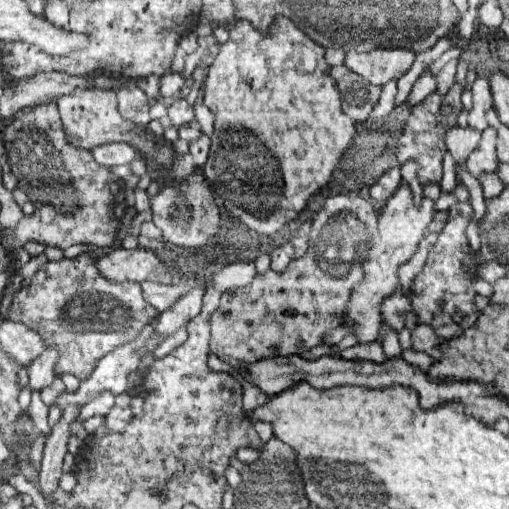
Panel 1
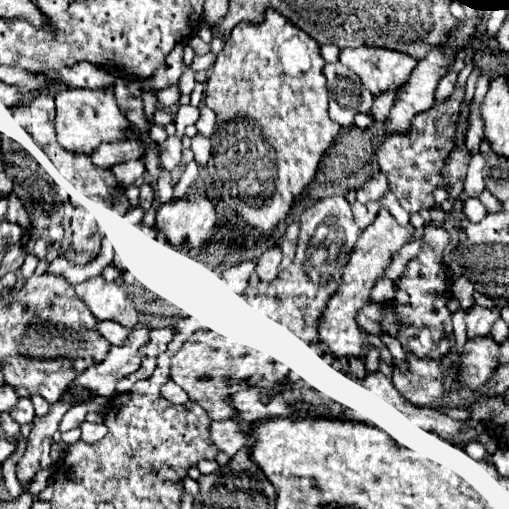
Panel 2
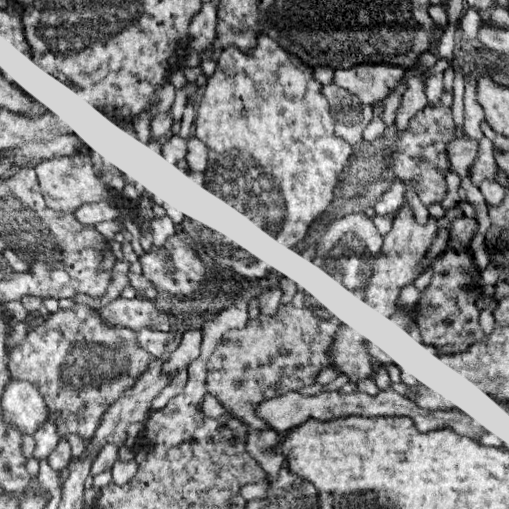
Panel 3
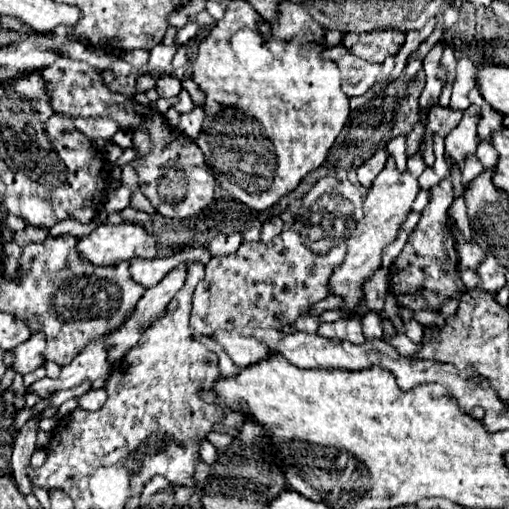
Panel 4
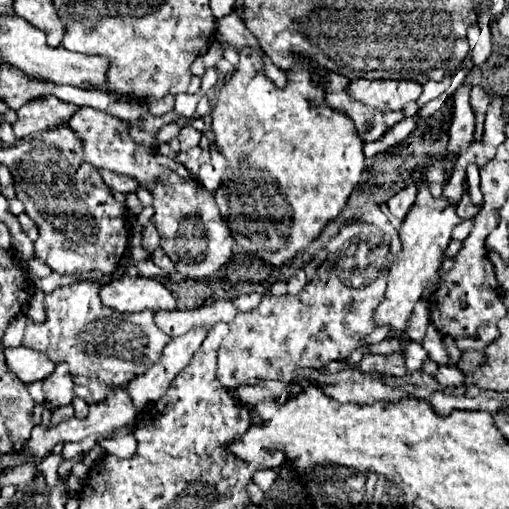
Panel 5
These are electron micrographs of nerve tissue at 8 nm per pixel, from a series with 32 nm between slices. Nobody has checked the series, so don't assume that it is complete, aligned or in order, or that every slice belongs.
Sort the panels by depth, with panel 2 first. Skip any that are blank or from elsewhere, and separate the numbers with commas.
2, 3, 1, 4, 5

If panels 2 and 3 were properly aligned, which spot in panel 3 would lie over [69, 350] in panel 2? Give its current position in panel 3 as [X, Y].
[106, 371]

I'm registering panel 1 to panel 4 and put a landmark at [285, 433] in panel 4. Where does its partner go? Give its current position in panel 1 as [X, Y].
[301, 450]

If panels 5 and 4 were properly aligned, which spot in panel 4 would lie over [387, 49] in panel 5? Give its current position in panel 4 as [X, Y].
[375, 1]

